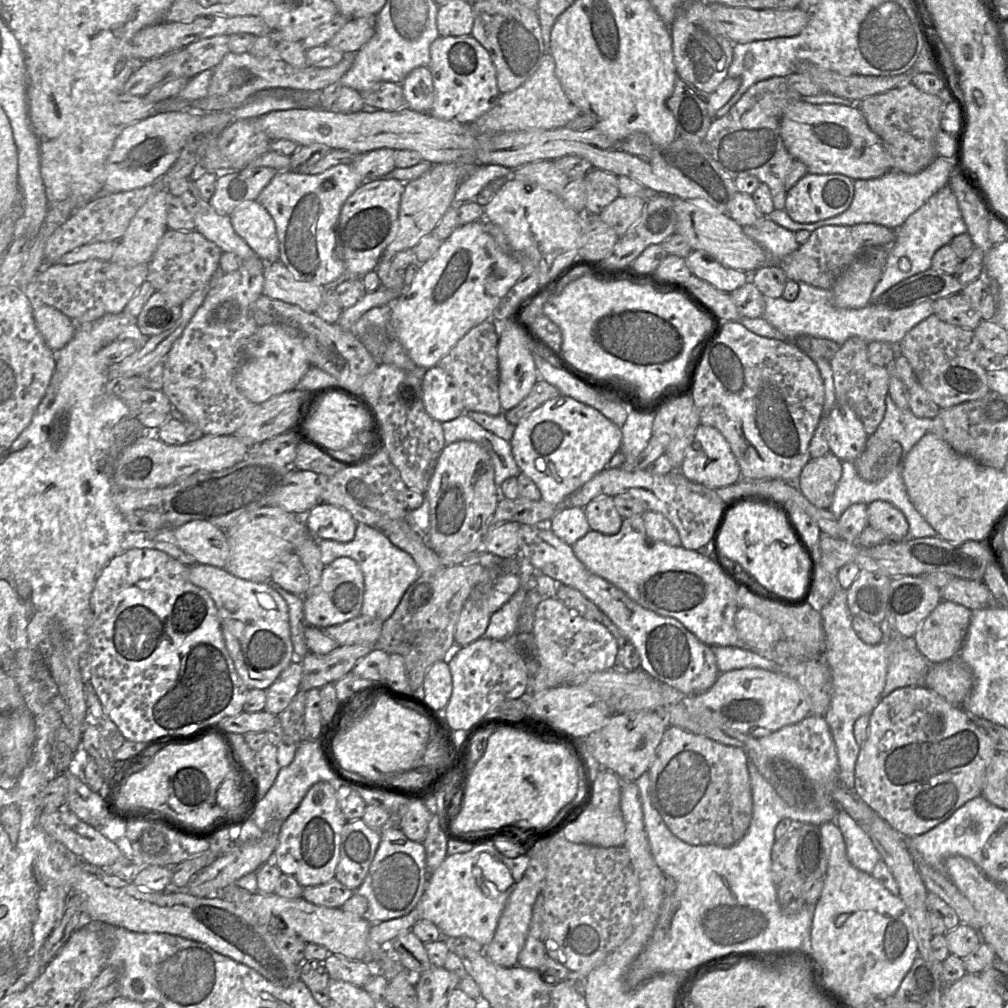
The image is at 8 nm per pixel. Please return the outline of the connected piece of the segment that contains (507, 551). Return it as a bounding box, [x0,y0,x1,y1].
[481,522,519,559]

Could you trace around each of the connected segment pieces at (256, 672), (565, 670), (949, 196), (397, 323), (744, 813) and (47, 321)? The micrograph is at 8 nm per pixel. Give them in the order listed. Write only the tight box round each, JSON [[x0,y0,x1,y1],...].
[[188,563,295,689],[528,597,619,693],[871,185,967,302],[390,220,522,369],[647,726,752,846],[34,305,77,351]]

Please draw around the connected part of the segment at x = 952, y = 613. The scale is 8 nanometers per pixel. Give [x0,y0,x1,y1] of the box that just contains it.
[914,600,972,664]

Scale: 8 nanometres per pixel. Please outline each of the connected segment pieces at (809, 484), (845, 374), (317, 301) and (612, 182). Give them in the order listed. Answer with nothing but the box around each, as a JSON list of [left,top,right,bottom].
[[796,452,842,509],[829,337,890,436],[263,261,322,313],[584,169,619,214]]

